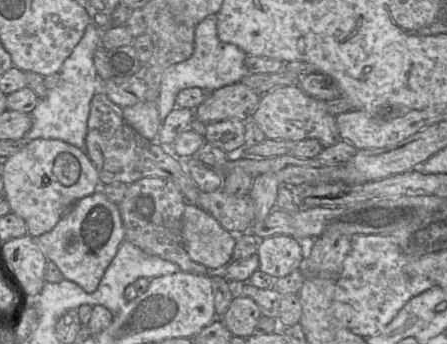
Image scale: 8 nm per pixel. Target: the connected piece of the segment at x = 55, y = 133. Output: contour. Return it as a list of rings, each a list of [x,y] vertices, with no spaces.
[[[91,21],[70,56],[64,61],[59,74],[60,80],[55,88],[40,98],[32,112],[32,127],[23,137],[31,142],[35,139],[56,139],[64,141],[86,152],[85,139],[90,103],[99,91],[99,76],[94,66],[94,52],[101,45],[101,35]]]

